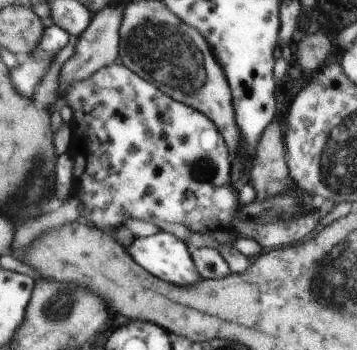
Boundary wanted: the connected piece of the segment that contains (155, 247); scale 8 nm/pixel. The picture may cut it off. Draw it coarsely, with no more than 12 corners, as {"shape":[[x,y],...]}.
{"shape":[[159,230],[128,253],[165,283],[198,280],[186,246]]}

